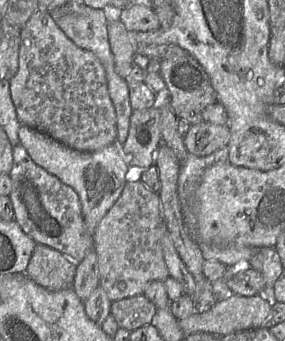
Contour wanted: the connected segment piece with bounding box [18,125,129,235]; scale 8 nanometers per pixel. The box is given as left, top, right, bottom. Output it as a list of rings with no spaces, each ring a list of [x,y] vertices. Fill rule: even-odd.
[[[25,125],[20,126],[18,139],[38,166],[56,176],[77,193],[86,229],[94,235],[97,225],[118,200],[126,183],[129,165],[122,151],[114,144],[95,152],[74,150]]]

